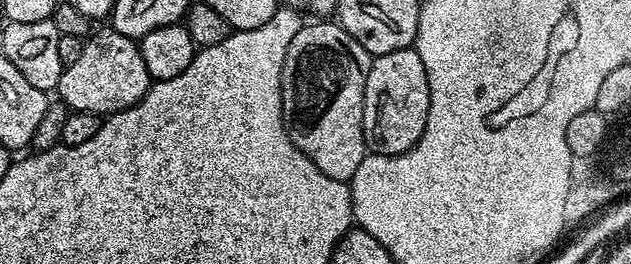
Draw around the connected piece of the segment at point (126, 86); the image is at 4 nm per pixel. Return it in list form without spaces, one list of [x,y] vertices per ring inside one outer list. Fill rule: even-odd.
[[[106,29],[106,31],[94,30],[83,42],[83,53],[79,53],[79,58],[65,65],[59,77],[59,85],[56,94],[60,102],[69,108],[70,112],[86,111],[92,115],[108,117],[114,115],[116,111],[122,111],[128,107],[134,107],[151,86],[151,80],[147,73],[147,65],[143,65],[143,53],[138,40],[131,37],[123,37],[123,33]]]

